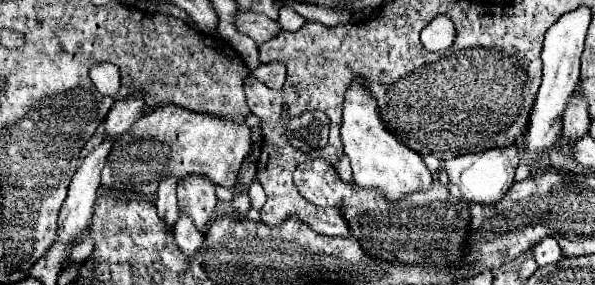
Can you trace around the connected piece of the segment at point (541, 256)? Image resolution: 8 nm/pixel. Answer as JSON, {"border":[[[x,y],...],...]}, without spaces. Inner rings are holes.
{"border":[[[545,237],[541,243],[537,243],[533,249],[533,257],[535,257],[535,261],[541,265],[541,267],[545,267],[545,265],[553,265],[553,263],[557,263],[557,261],[561,261],[565,255],[561,253],[561,247],[559,247],[559,243],[553,239],[553,237]]]}

